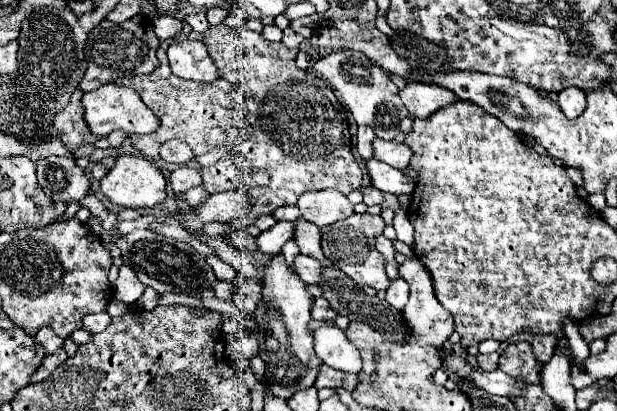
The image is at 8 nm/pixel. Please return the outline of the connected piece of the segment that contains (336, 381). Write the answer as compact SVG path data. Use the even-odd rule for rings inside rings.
M327 364L319 366L319 374L315 380L317 388L345 388L347 392L351 392L357 386L357 374L349 374L343 370L335 370L329 368Z

